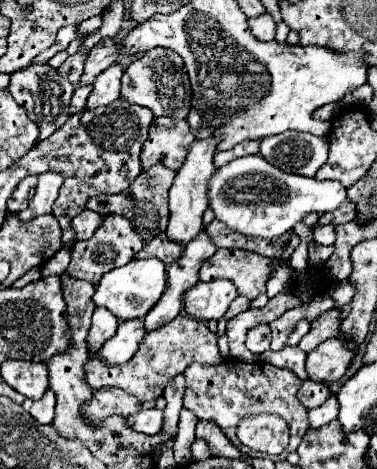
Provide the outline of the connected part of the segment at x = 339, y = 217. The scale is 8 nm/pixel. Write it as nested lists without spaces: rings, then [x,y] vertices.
[[[346,200],[344,204],[340,204],[334,212],[328,212],[328,214],[322,214],[320,216],[320,222],[318,224],[344,224],[344,222],[350,222],[356,218],[356,208],[350,200]]]

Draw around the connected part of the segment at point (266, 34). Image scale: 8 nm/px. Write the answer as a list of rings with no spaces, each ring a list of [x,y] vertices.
[[[262,14],[258,18],[250,18],[250,28],[252,28],[252,34],[260,40],[274,40],[276,36],[276,22],[272,20],[270,14]]]

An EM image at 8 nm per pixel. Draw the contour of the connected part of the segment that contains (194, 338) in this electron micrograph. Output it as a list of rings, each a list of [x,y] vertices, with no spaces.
[[[178,316],[164,324],[162,328],[156,328],[144,336],[140,342],[138,352],[132,356],[130,362],[112,368],[106,366],[104,362],[96,360],[94,354],[90,354],[88,364],[86,364],[86,382],[90,384],[92,390],[104,388],[104,386],[116,386],[126,390],[128,394],[136,396],[140,402],[146,400],[156,400],[162,396],[166,384],[176,376],[182,374],[190,364],[200,362],[200,364],[222,364],[224,356],[220,354],[218,346],[218,336],[212,334],[204,322],[188,318],[188,316]]]

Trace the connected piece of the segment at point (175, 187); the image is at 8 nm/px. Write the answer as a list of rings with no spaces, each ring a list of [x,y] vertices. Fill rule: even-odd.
[[[206,138],[206,140],[194,140],[186,162],[182,164],[182,168],[176,172],[176,180],[170,188],[170,224],[166,230],[166,236],[170,236],[170,240],[174,240],[176,244],[188,244],[190,240],[194,240],[194,236],[198,236],[198,232],[202,232],[202,214],[208,208],[208,196],[206,196],[206,188],[210,182],[210,176],[214,176],[216,168],[212,164],[214,152],[216,152],[216,144],[220,138]]]

